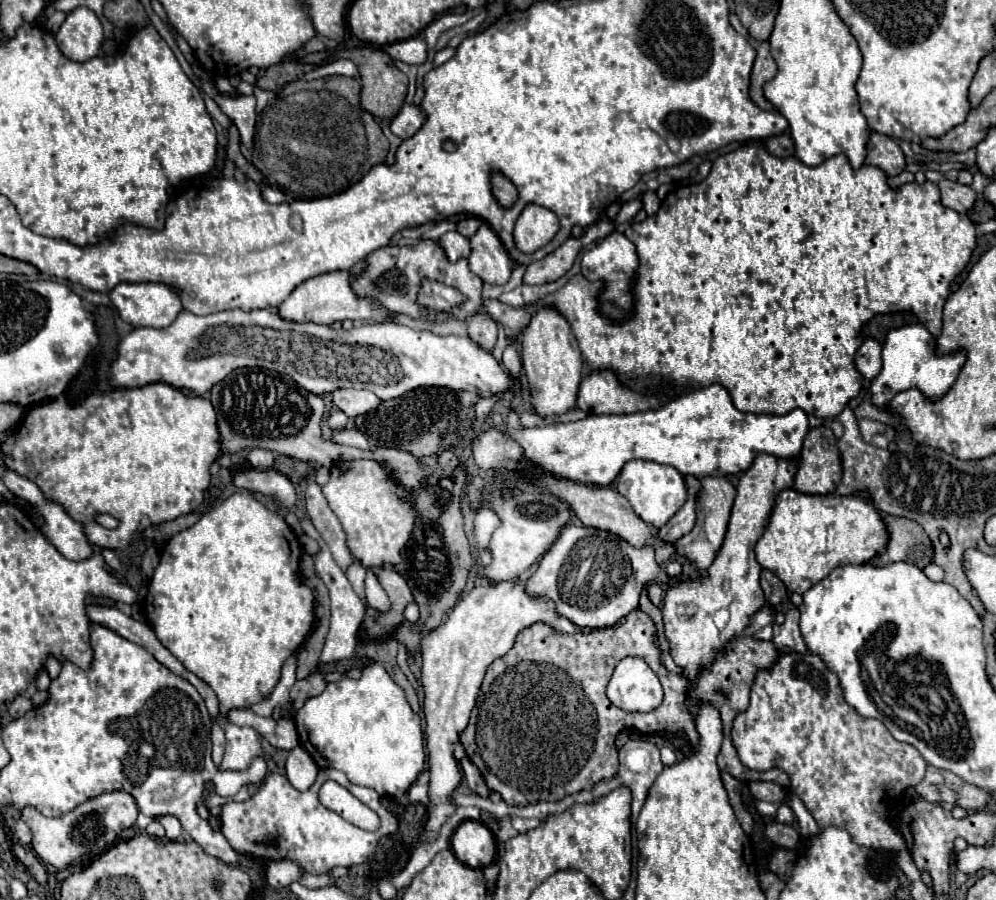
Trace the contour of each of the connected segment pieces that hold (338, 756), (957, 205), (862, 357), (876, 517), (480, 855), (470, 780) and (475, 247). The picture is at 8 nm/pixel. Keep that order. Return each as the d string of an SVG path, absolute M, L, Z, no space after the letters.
M383 665L365 667L361 679L341 679L329 683L321 695L309 697L305 701L305 705L295 715L295 725L301 747L313 757L317 767L339 769L351 783L371 787L379 795L391 795L395 799L403 797L425 767L421 719L411 711L403 689L395 685Z
M941 179L939 189L941 189L941 203L945 207L951 207L951 209L959 211L959 213L967 213L973 207L975 199L977 199L977 195L971 187L959 185L957 181Z
M865 339L855 355L857 371L867 379L875 379L881 373L881 345L875 339Z
M785 489L777 495L775 507L769 519L769 527L763 531L761 539L755 545L757 561L761 567L771 569L789 591L805 593L817 581L827 577L839 565L861 565L869 563L875 555L885 553L889 541L889 529L877 507L865 499L865 495L805 495L793 489Z
M463 821L451 839L453 853L469 867L487 867L495 859L495 837L479 821Z
M463 757L463 759L461 759L461 769L463 769L463 775L465 775L465 781L467 781L469 789L475 791L477 795L489 799L489 793L491 793L491 791L489 791L489 787L485 785L485 779L483 779L481 771L469 761L469 757Z
M483 223L469 241L471 241L469 269L485 283L497 285L507 283L515 263L505 251L497 233L487 223Z

